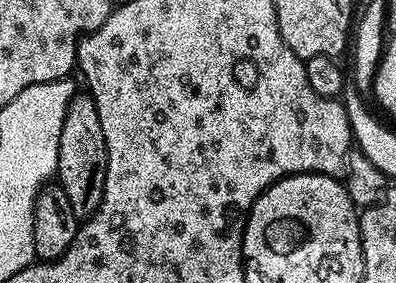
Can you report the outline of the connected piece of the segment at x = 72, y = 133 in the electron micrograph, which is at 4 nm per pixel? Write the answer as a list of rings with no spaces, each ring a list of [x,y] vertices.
[[[76,93],[69,104],[69,112],[65,114],[65,124],[61,126],[61,148],[57,160],[57,184],[65,192],[65,197],[73,207],[73,216],[80,220],[92,218],[101,204],[101,196],[105,196],[105,172],[107,171],[107,149],[105,148],[105,132],[101,132],[101,116],[97,116],[97,104],[90,93]]]

